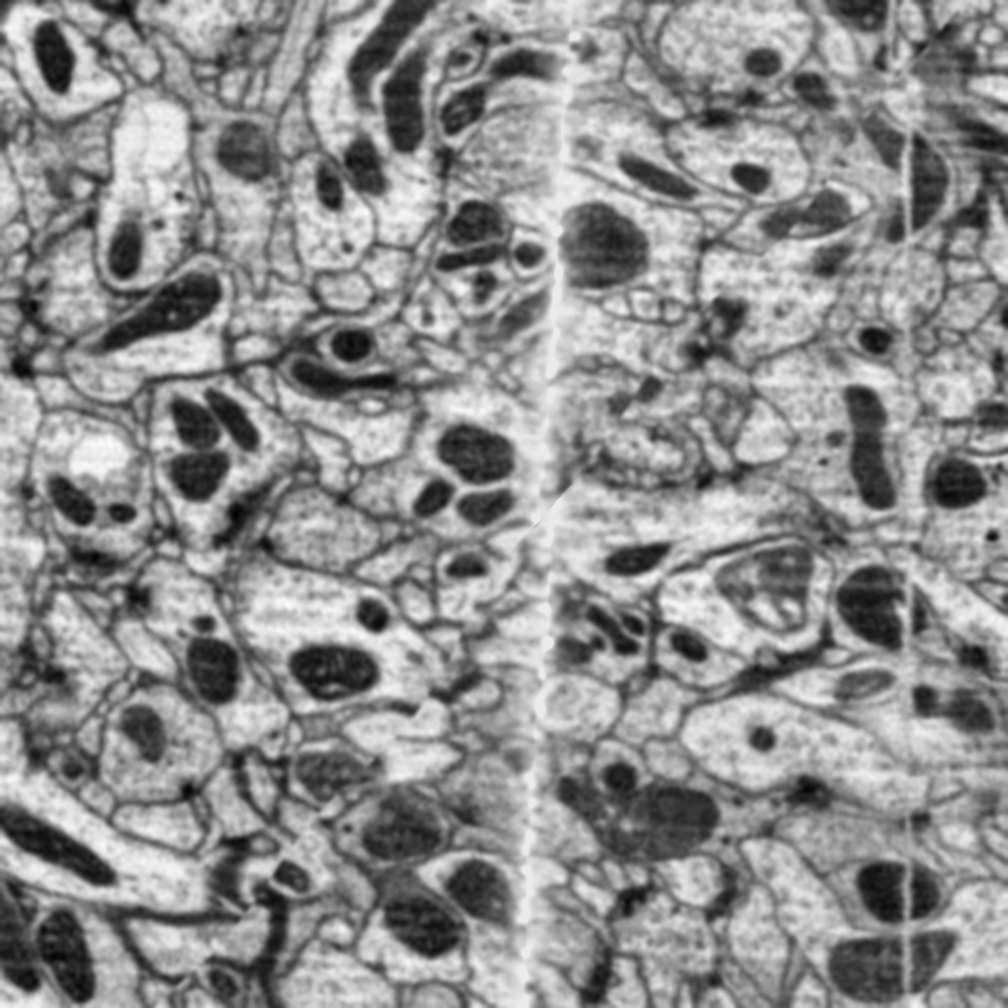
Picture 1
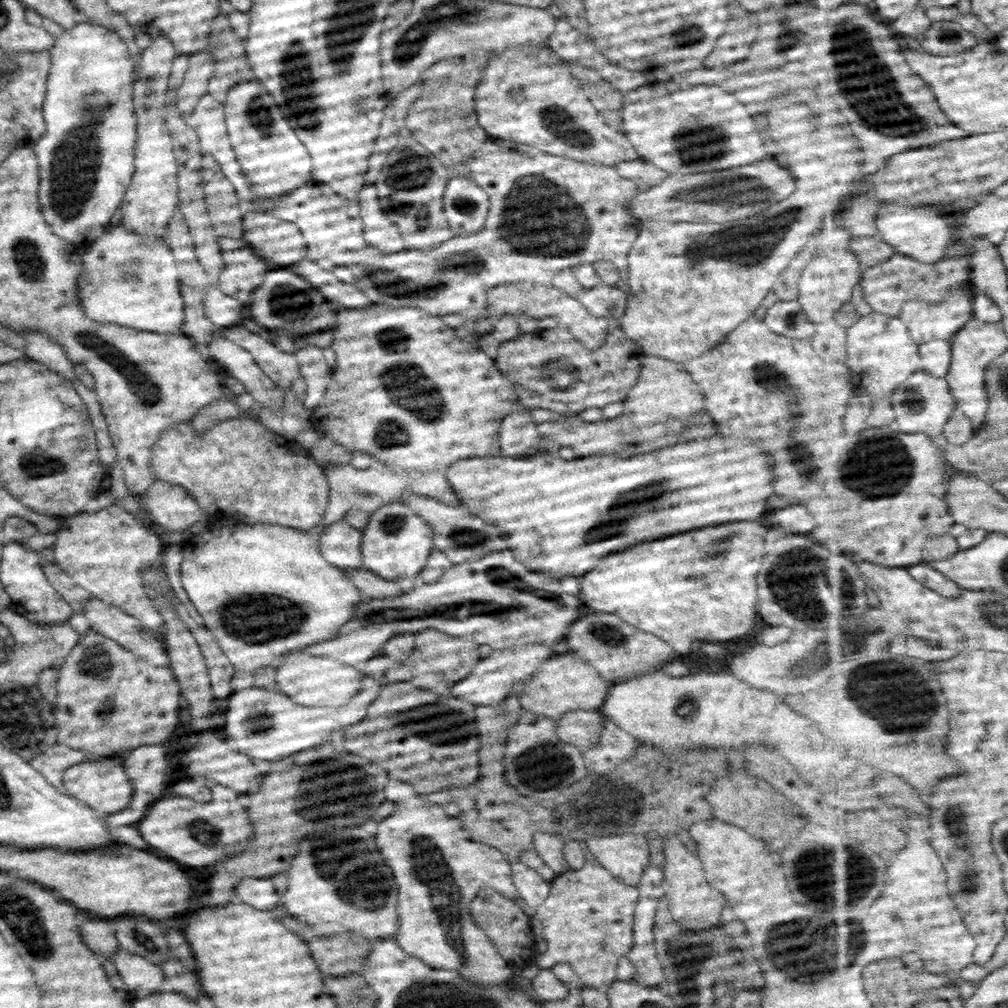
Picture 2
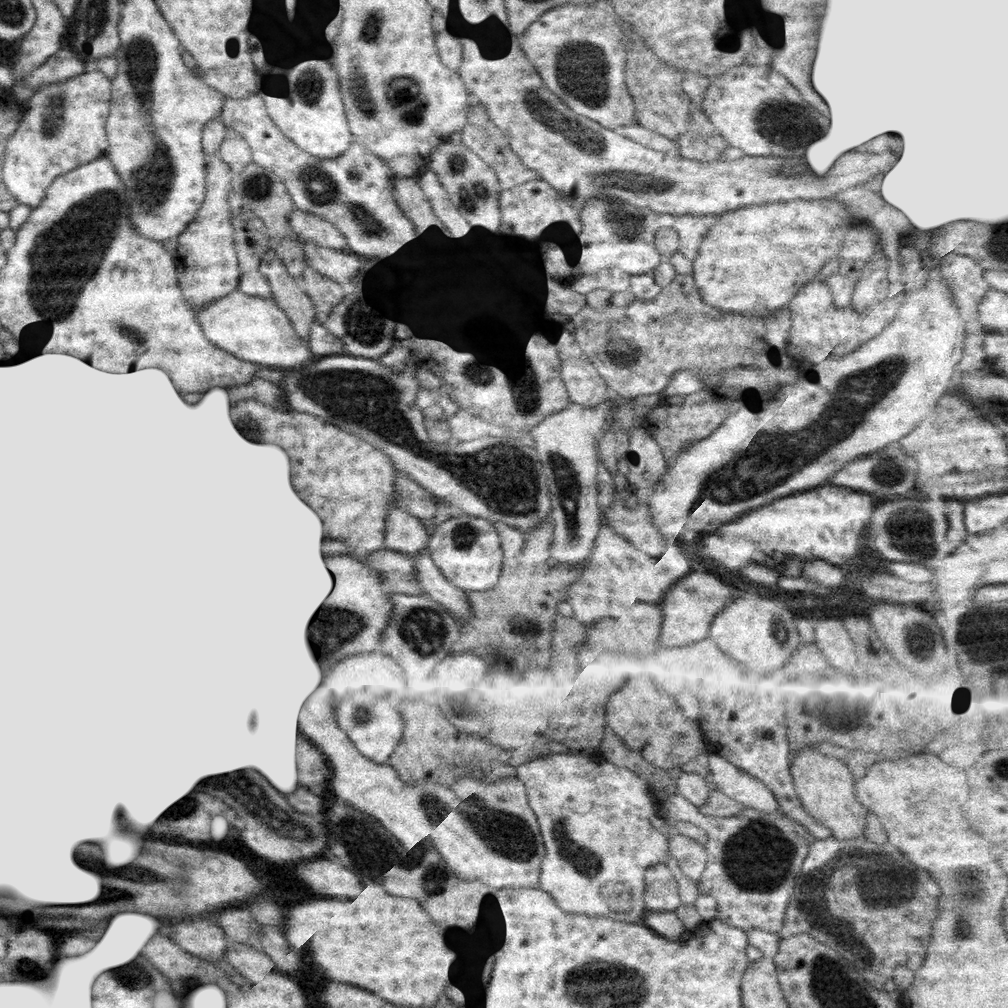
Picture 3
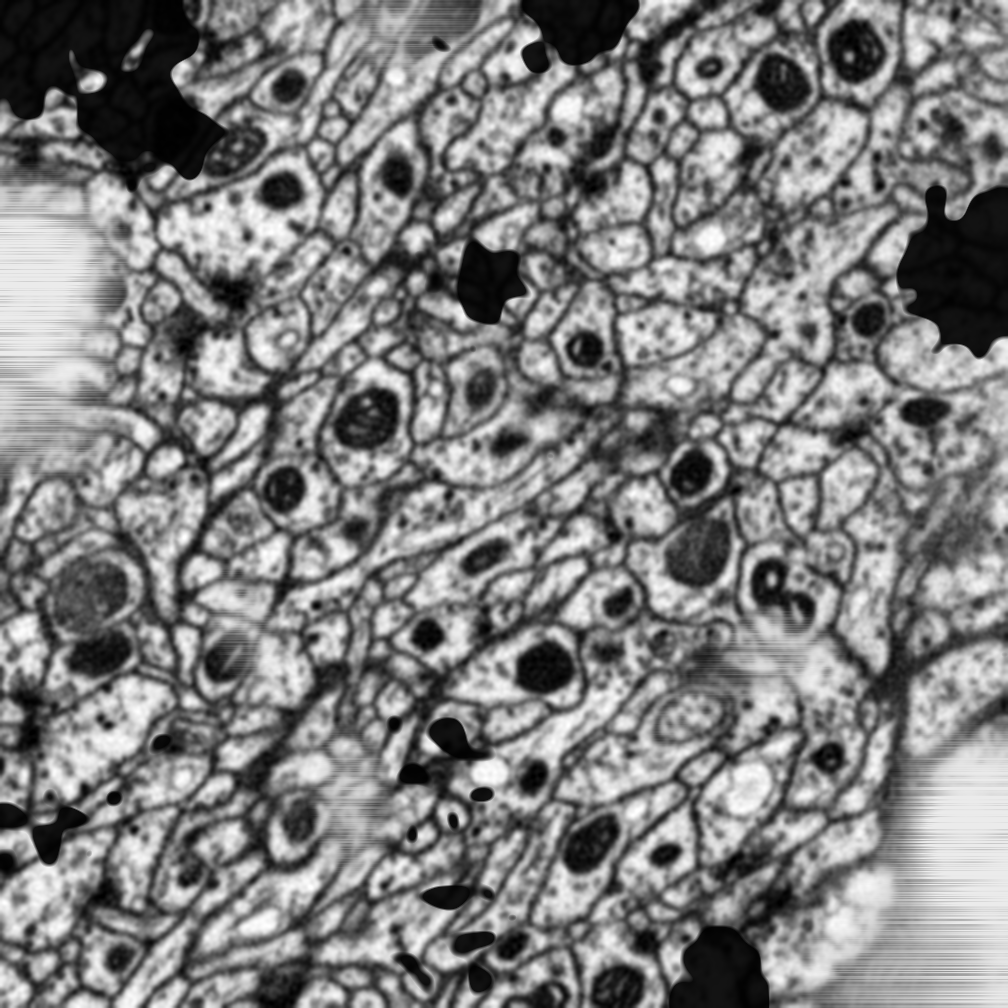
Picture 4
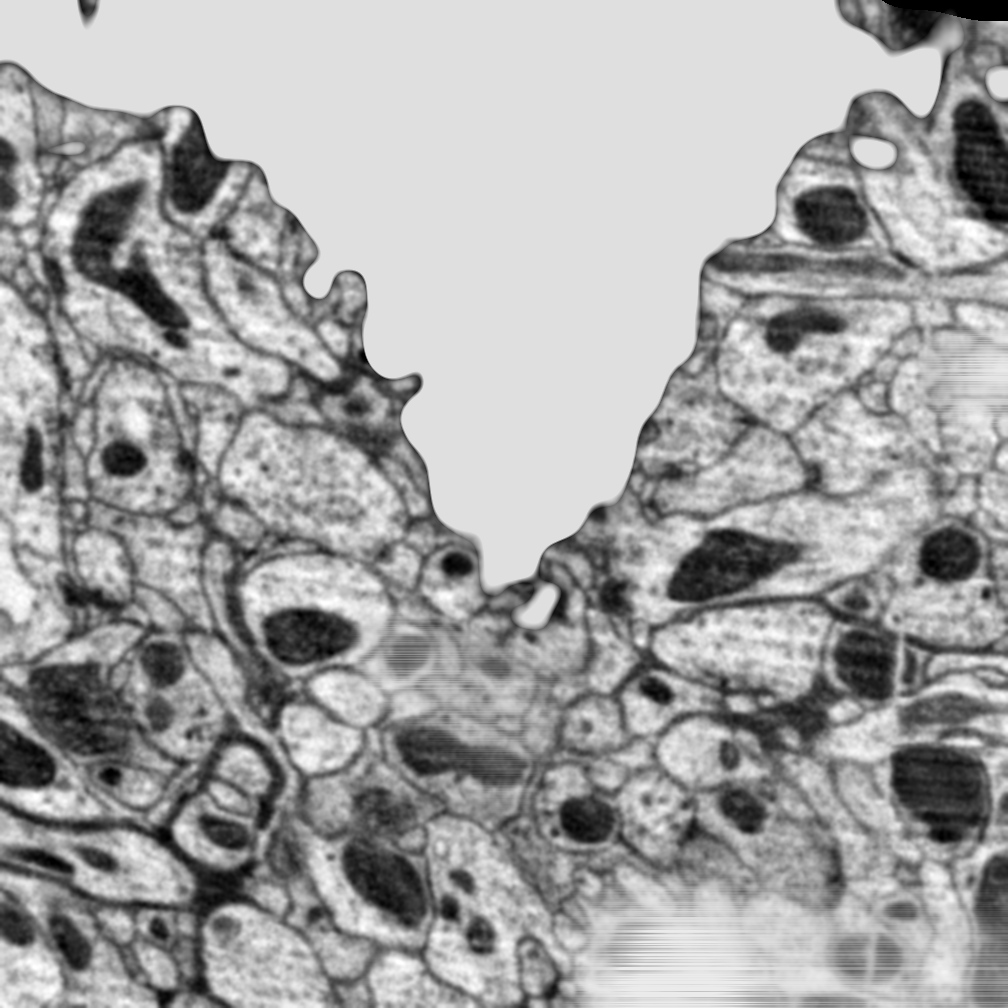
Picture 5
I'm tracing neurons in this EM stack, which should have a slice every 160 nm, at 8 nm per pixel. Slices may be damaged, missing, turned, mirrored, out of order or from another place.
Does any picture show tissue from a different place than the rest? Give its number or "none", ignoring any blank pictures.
4

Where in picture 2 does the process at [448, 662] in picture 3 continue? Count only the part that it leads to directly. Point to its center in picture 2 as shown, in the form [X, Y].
[267, 726]

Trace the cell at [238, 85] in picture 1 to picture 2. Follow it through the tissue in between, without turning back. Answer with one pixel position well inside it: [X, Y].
[151, 200]

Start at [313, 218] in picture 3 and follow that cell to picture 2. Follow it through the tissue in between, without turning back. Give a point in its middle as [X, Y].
[271, 239]

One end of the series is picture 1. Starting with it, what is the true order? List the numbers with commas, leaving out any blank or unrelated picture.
1, 2, 5, 3

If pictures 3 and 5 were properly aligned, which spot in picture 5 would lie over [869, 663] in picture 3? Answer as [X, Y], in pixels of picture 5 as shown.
[804, 783]

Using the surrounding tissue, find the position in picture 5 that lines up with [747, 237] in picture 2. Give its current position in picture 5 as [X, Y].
[849, 313]

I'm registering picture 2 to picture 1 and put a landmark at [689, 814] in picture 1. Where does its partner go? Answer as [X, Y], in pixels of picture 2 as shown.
[621, 801]

